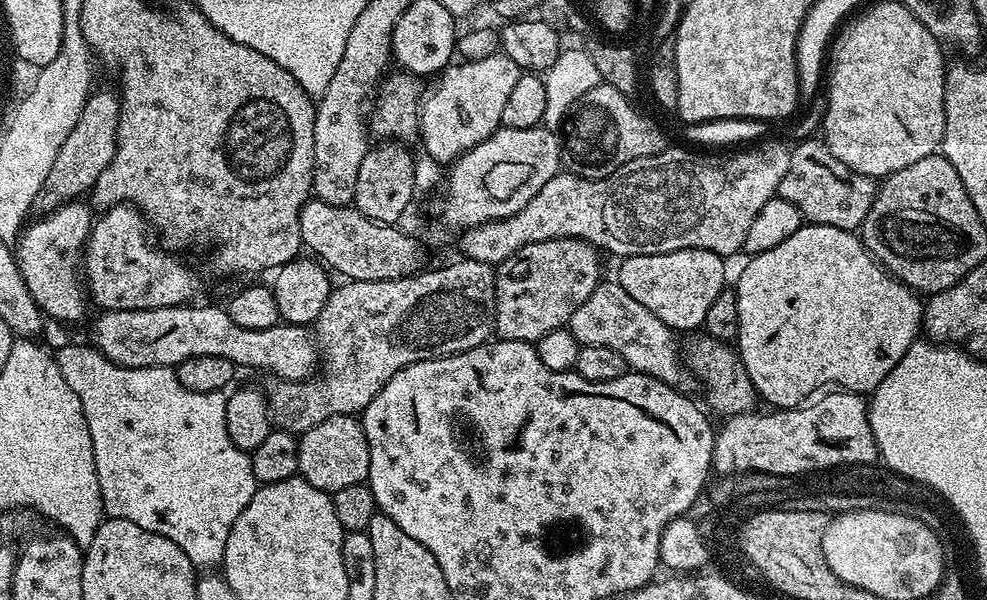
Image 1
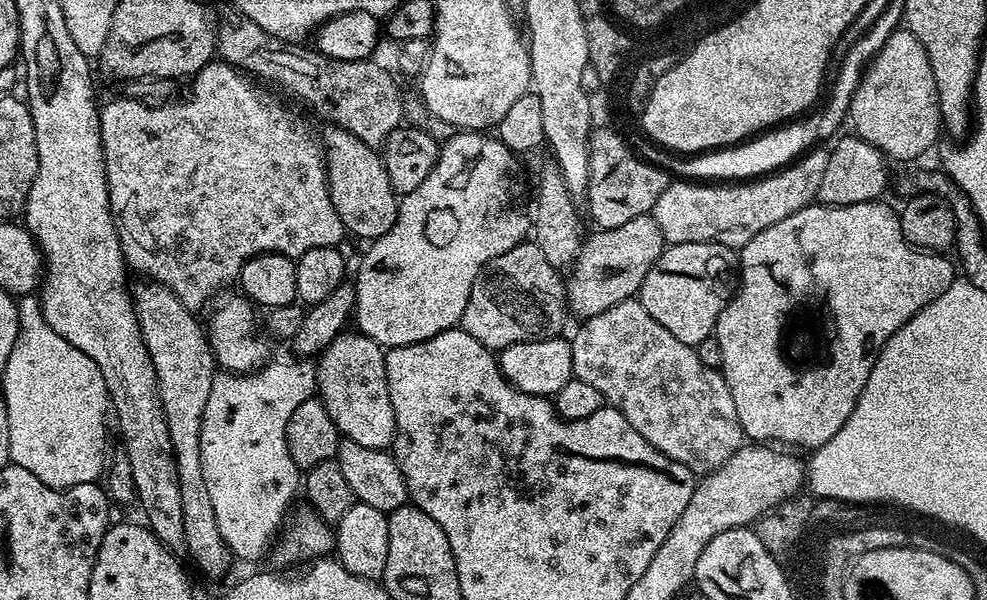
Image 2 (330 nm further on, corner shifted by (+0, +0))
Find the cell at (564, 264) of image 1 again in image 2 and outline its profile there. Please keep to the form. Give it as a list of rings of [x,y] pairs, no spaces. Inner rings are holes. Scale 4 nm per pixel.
[[[651,214],[630,218],[626,226],[602,228],[593,233],[589,240],[587,237],[581,243],[580,253],[564,280],[564,297],[573,317],[602,314],[602,310],[610,310],[610,306],[618,302],[633,299],[639,293],[646,274],[650,274],[650,266],[658,262],[666,247],[662,230],[658,230]]]

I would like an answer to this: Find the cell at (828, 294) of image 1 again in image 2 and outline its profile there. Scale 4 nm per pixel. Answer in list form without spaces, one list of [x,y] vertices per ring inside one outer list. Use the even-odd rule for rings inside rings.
[[[871,200],[850,206],[834,206],[813,202],[802,210],[790,214],[790,218],[774,222],[774,226],[762,230],[762,234],[754,234],[754,238],[750,238],[750,242],[746,242],[744,247],[739,249],[738,287],[732,301],[722,310],[714,335],[718,346],[722,346],[724,381],[726,386],[730,386],[730,394],[734,397],[734,410],[738,410],[738,422],[749,441],[775,442],[780,446],[791,446],[793,449],[808,448],[807,450],[818,449],[826,442],[830,442],[830,438],[834,438],[834,434],[838,434],[838,430],[846,426],[846,418],[850,418],[862,394],[862,386],[866,386],[866,378],[870,378],[870,370],[878,354],[884,349],[885,342],[902,325],[910,322],[910,318],[914,318],[914,314],[918,314],[922,306],[938,298],[938,294],[942,294],[942,290],[949,288],[953,280],[957,279],[957,269],[953,261],[951,264],[947,260],[947,255],[925,252],[909,244],[902,234],[897,209],[895,207],[892,209],[890,205],[884,203],[880,200]],[[788,336],[792,336],[792,345],[784,344]]]

